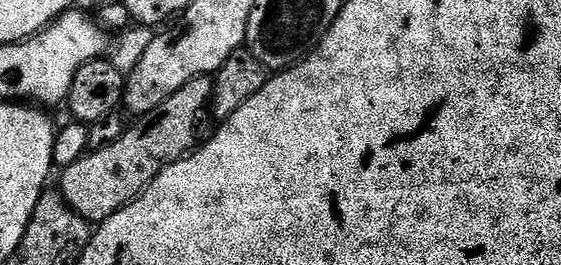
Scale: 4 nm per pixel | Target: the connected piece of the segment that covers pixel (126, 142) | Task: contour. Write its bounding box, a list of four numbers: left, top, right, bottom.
[59,78,213,224]

